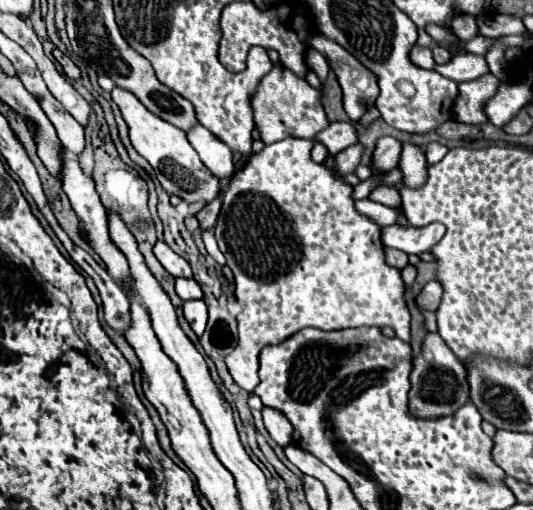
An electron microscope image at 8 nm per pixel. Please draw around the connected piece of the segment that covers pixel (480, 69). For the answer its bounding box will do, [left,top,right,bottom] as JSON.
[434,53,490,83]

